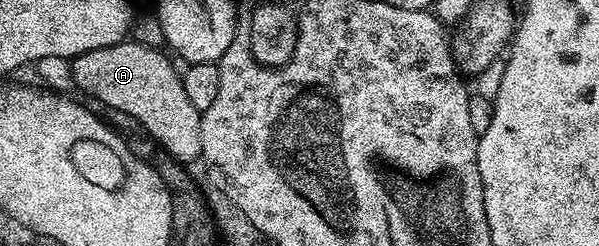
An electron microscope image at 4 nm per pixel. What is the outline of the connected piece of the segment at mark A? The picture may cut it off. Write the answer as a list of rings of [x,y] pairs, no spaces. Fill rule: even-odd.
[[[131,41],[106,45],[76,56],[71,60],[75,90],[85,91],[92,99],[121,111],[155,139],[168,155],[180,163],[192,165],[201,158],[201,112],[190,105],[182,89],[180,71],[164,56],[163,50],[146,49]]]

